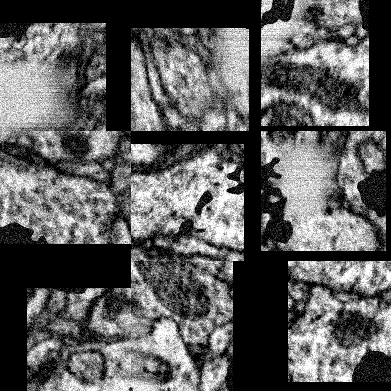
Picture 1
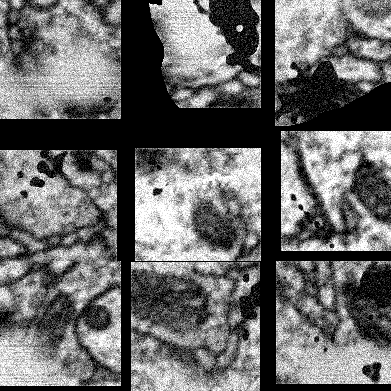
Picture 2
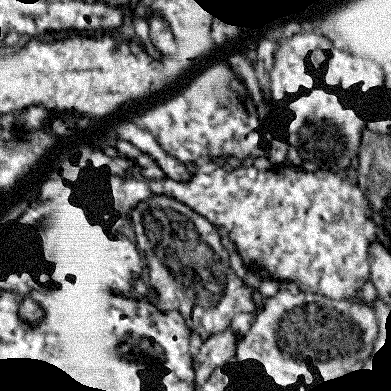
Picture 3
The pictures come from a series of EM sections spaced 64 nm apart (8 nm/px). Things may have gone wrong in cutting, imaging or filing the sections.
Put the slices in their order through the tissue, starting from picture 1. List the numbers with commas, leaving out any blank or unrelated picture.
1, 2, 3

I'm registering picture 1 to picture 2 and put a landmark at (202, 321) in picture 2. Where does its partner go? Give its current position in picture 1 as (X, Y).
(210, 307)

